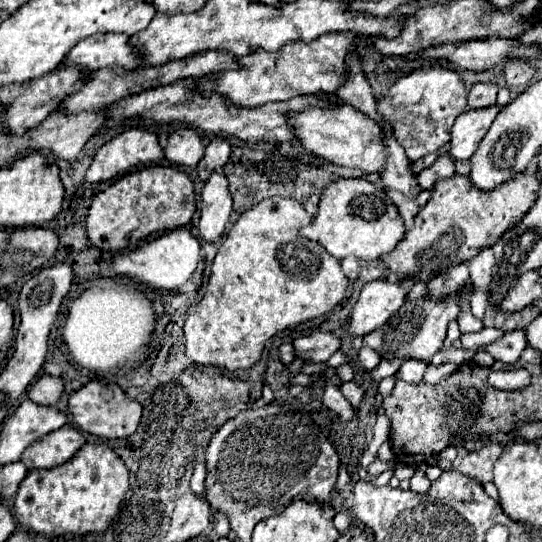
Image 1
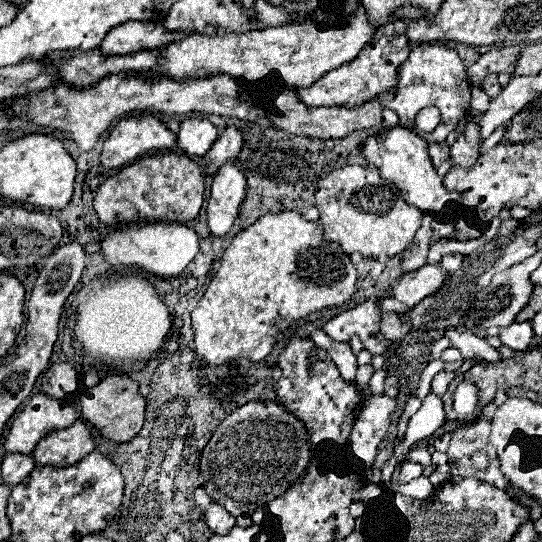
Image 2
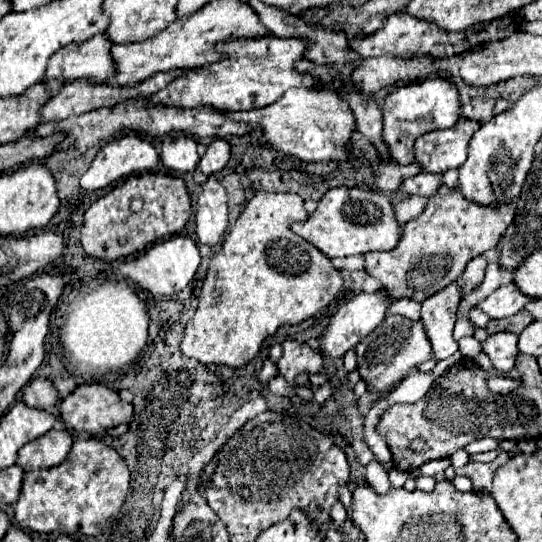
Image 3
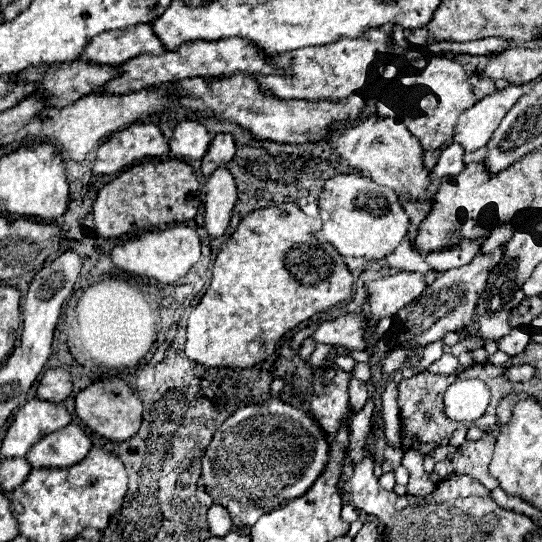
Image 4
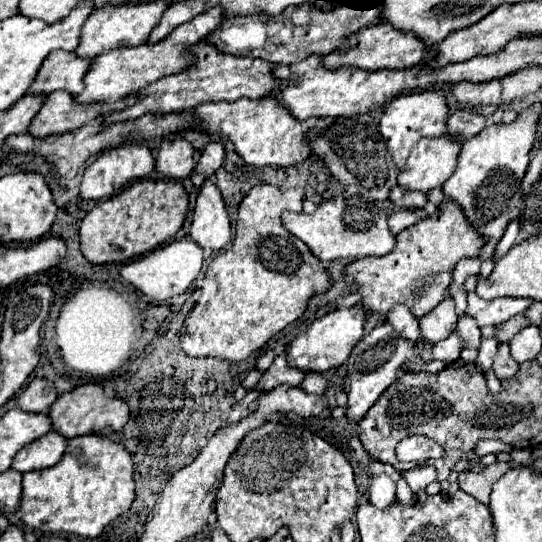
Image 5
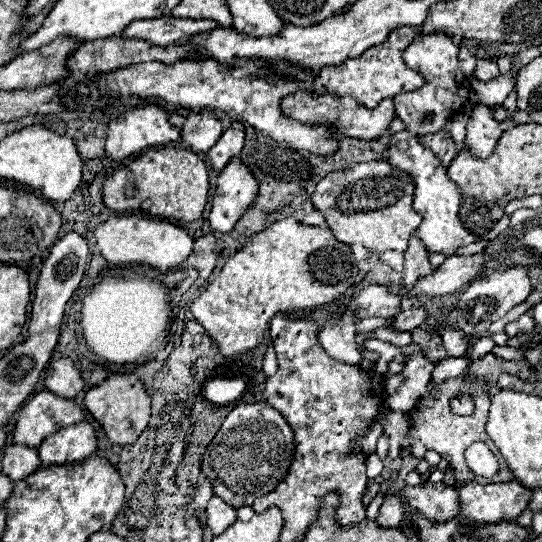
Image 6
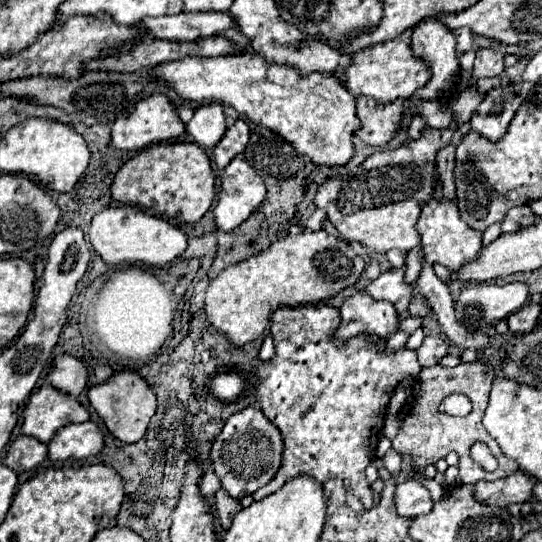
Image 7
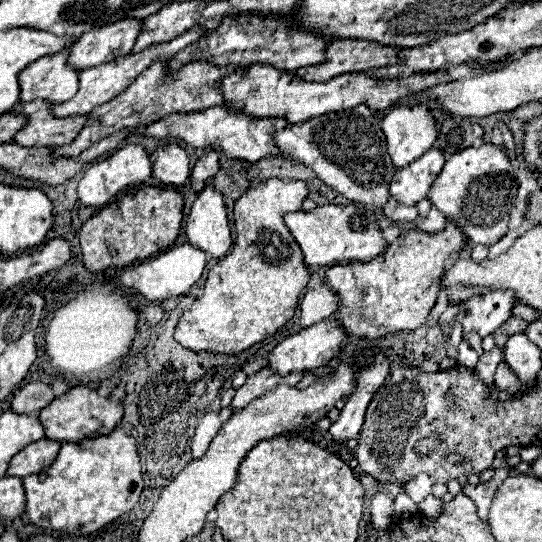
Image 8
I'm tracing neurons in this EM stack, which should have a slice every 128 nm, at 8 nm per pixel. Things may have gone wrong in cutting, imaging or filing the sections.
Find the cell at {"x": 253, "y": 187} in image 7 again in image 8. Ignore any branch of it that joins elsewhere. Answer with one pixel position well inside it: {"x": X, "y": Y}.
{"x": 209, "y": 230}

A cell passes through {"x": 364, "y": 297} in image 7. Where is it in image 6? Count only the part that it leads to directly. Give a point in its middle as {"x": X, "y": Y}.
{"x": 338, "y": 339}

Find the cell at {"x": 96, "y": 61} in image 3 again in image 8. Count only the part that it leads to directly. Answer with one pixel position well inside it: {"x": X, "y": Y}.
{"x": 49, "y": 78}

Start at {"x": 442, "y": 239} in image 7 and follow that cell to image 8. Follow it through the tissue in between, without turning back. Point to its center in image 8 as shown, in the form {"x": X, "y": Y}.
{"x": 247, "y": 138}

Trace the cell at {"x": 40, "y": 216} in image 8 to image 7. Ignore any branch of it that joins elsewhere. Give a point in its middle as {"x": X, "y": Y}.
{"x": 45, "y": 149}

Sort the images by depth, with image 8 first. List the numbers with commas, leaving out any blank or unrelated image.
8, 5, 3, 1, 4, 2, 6, 7

